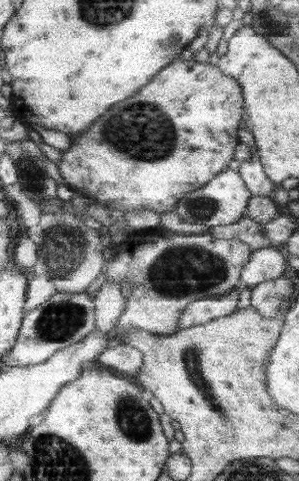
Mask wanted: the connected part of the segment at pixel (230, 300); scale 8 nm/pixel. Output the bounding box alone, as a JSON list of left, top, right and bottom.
[181,287,242,329]

